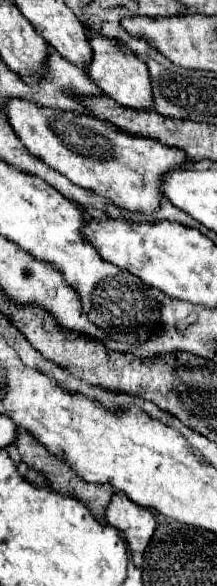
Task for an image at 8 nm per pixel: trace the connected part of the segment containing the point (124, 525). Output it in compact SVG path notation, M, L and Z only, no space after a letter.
M116 493L106 509L106 521L126 535L128 545L134 551L134 563L140 565L142 553L158 527L156 515L150 509L126 499L126 495Z

